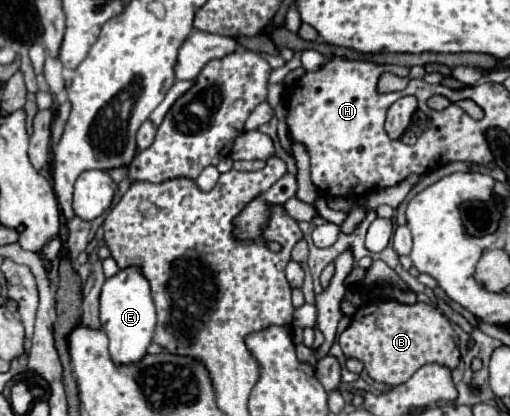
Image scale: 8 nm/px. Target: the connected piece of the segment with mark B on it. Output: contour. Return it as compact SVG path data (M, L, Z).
M377 299L353 315L351 325L339 335L339 345L347 359L359 359L373 381L385 385L405 383L419 367L437 363L447 369L455 369L461 361L459 347L455 343L455 331L441 311L427 303L403 305L395 299Z

